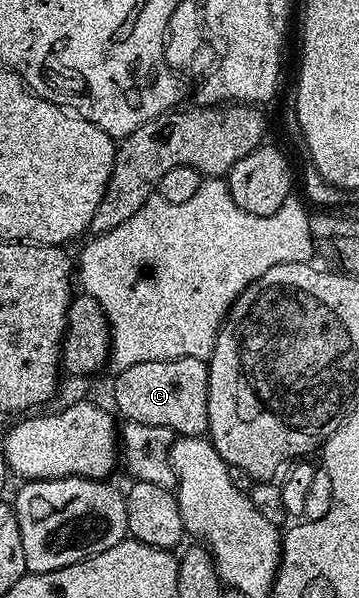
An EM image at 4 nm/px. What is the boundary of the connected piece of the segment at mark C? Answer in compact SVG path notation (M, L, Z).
M165 359L117 372L114 403L131 423L167 427L182 437L202 437L208 425L208 367L200 359Z

